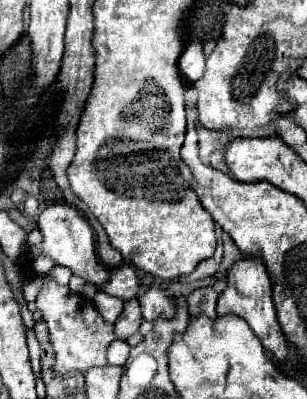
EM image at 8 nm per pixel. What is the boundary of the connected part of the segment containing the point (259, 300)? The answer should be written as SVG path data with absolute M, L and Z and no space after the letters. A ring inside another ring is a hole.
M243 257L241 261L237 261L231 269L229 269L229 277L227 277L227 289L219 295L217 301L217 315L237 315L241 319L245 319L249 323L249 327L255 331L255 335L261 339L263 347L279 361L285 363L289 357L289 345L285 335L281 333L279 337L279 323L277 323L277 313L275 313L275 305L271 299L271 279L265 271L265 265L261 259L253 259L253 257Z

